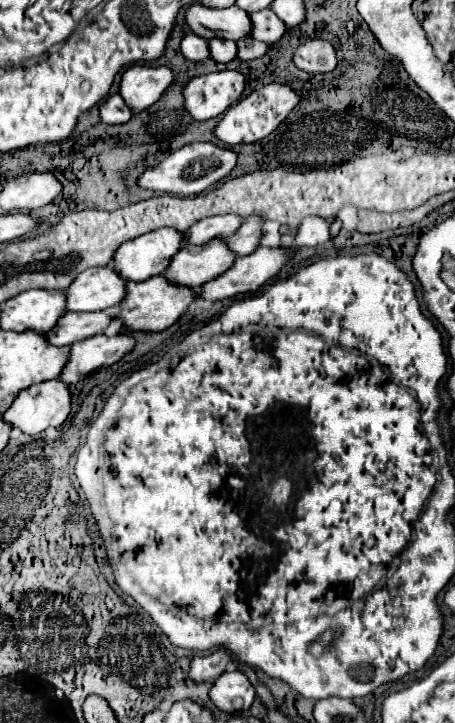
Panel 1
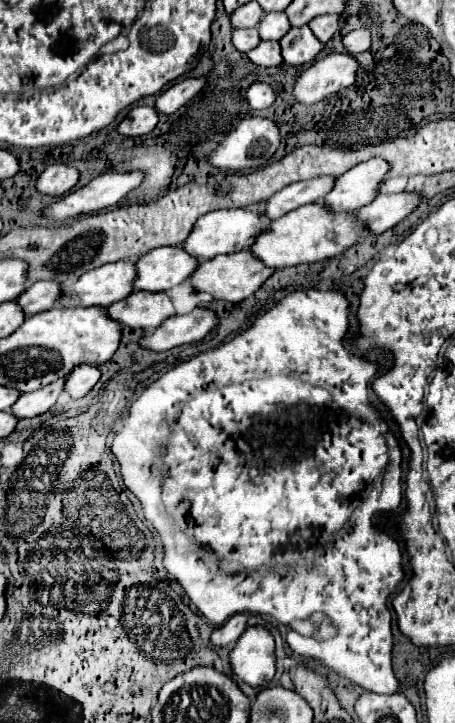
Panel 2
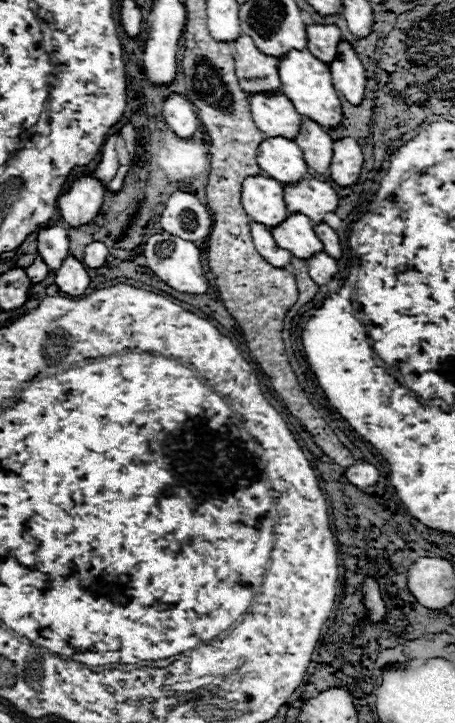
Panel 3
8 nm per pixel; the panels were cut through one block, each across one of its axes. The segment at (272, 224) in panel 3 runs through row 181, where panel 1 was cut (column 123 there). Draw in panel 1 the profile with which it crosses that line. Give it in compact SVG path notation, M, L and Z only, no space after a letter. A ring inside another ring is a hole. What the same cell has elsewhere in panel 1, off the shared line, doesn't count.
M160 228L124 242L114 256L114 270L126 280L142 282L168 270L172 256L182 248L184 234Z

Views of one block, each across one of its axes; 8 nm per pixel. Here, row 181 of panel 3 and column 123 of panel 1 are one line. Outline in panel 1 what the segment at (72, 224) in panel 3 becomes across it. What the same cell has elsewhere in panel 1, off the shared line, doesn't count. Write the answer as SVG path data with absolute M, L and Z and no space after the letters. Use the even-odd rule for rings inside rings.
M134 64L122 74L120 96L132 112L142 112L156 104L172 82L174 74L166 66Z

